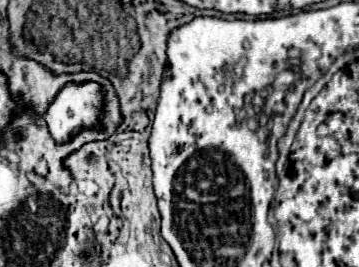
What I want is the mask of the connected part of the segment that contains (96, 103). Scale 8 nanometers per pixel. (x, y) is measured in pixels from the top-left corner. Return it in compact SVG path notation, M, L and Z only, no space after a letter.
M71 83L59 91L49 111L45 113L45 121L51 129L53 139L57 143L63 143L73 135L73 131L95 125L101 109L101 97L103 91L97 83Z

